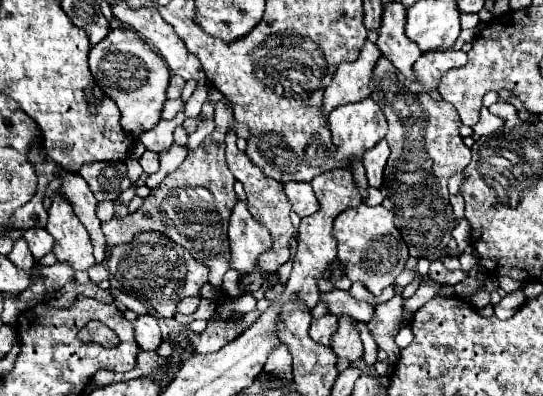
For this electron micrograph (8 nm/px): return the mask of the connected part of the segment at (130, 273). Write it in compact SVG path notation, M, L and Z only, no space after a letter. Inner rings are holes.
M138 233L134 241L112 247L106 265L112 285L116 289L134 295L144 303L148 301L160 317L174 317L178 301L182 297L198 295L202 285L208 283L208 273L210 273L204 263L196 261L186 249L182 249L182 245L174 245L170 237L162 237L162 233ZM166 279L180 283L178 285L180 297L166 297Z

